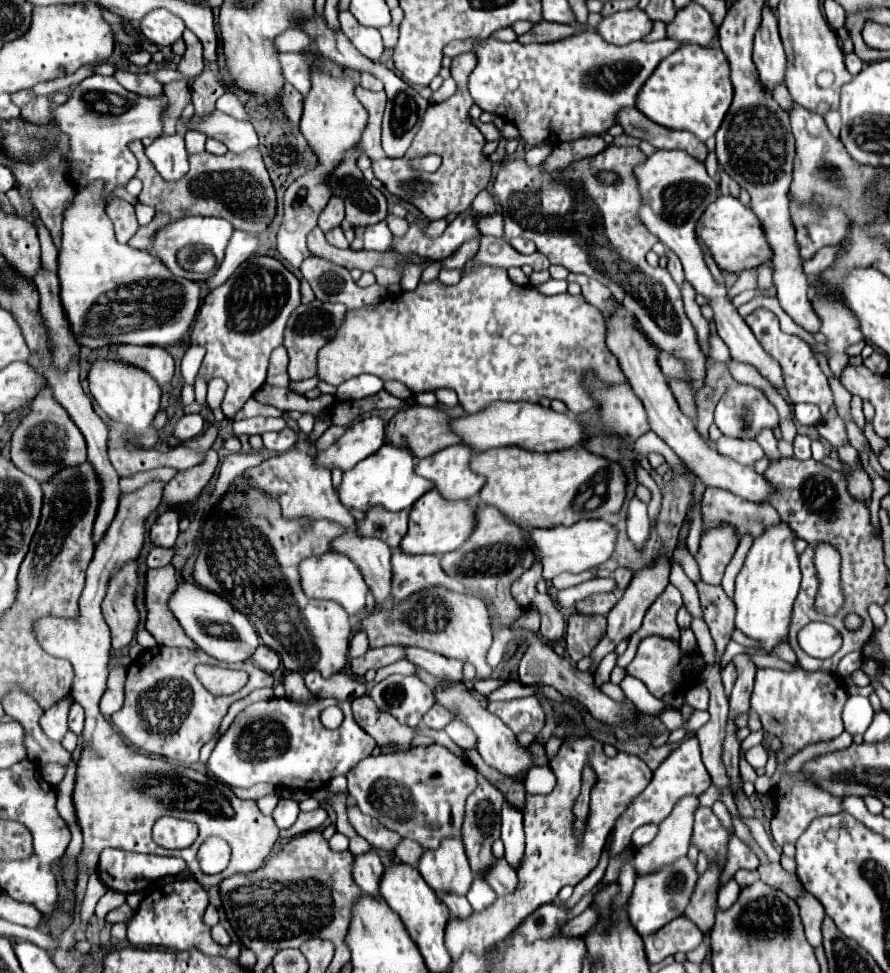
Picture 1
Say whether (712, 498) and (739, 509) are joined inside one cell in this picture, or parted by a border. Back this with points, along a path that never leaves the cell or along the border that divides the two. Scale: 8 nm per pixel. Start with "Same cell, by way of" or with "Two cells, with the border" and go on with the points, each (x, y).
Same cell, by way of (726, 499)

